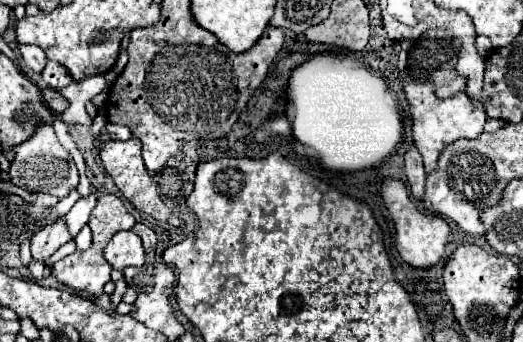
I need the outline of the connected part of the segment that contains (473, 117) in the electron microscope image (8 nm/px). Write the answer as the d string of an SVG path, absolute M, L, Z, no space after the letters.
M403 72L403 90L411 108L413 118L413 140L419 148L419 154L425 162L425 172L433 172L437 168L437 158L447 144L459 138L475 138L483 132L483 124L487 120L485 108L481 104L473 104L465 92L453 94L449 98L437 98L431 82L417 82L407 72Z

